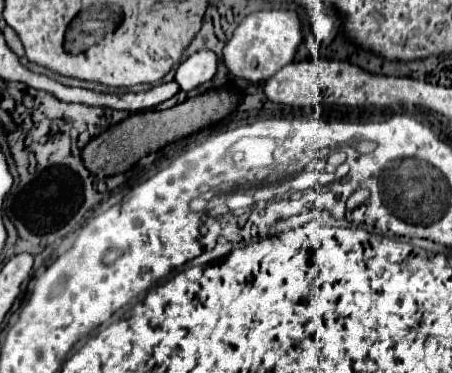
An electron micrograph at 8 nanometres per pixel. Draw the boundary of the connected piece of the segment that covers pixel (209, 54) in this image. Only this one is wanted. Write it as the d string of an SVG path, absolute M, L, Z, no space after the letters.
M201 49L177 67L175 81L179 83L181 89L191 91L193 87L209 81L217 73L217 65L219 65L219 57L209 49Z

